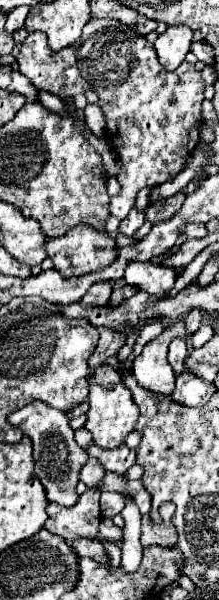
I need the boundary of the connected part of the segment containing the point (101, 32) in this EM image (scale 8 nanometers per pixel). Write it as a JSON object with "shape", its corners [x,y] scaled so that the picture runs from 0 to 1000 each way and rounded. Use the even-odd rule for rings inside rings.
{"shape":[[[420,30],[384,43],[365,67],[329,80],[292,80],[292,87],[237,87],[201,53],[146,53],[73,103],[91,123],[183,150],[329,163],[420,147],[457,160],[447,173],[493,203],[493,237],[557,263],[557,287],[530,293],[557,317],[502,333],[502,357],[548,367],[584,360],[630,317],[785,300],[913,237],[922,123],[868,103],[767,120],[731,110],[703,77],[539,33]]]}

